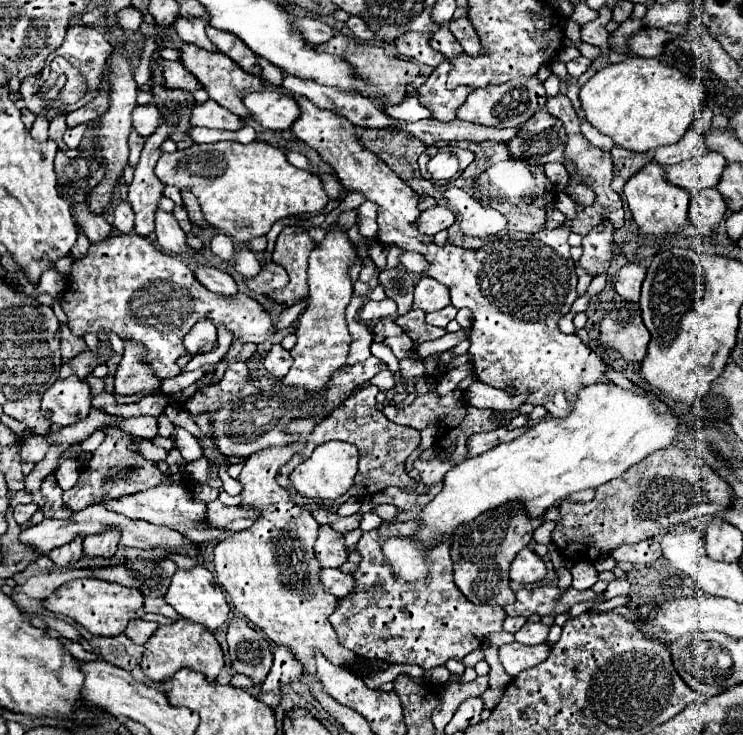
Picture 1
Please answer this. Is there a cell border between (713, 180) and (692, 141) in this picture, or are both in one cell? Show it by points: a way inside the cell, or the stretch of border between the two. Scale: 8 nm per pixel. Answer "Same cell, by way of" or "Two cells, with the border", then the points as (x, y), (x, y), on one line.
Two cells, with the border (664, 167), (680, 164), (685, 160), (690, 160), (696, 157), (701, 157), (703, 156), (703, 154), (706, 154), (708, 150)

